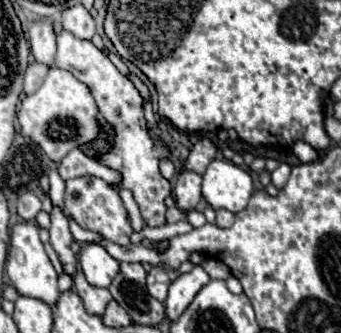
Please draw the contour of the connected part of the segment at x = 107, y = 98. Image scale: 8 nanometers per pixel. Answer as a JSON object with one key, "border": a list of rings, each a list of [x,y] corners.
{"border":[[[64,30],[56,36],[56,40],[58,40],[58,52],[56,52],[54,66],[68,70],[76,80],[80,80],[82,84],[86,84],[90,88],[100,114],[114,130],[112,148],[108,152],[100,154],[98,162],[120,172],[122,178],[116,184],[116,188],[118,190],[126,188],[134,194],[134,200],[140,208],[140,214],[142,214],[142,220],[146,226],[150,226],[150,228],[164,226],[166,224],[164,200],[172,192],[170,192],[170,182],[160,174],[160,162],[170,158],[170,148],[166,142],[162,142],[150,134],[150,128],[148,128],[148,122],[146,122],[144,110],[142,110],[144,100],[142,100],[140,92],[126,76],[122,76],[118,72],[118,68],[110,62],[110,58],[106,58],[90,40],[80,40]]]}

